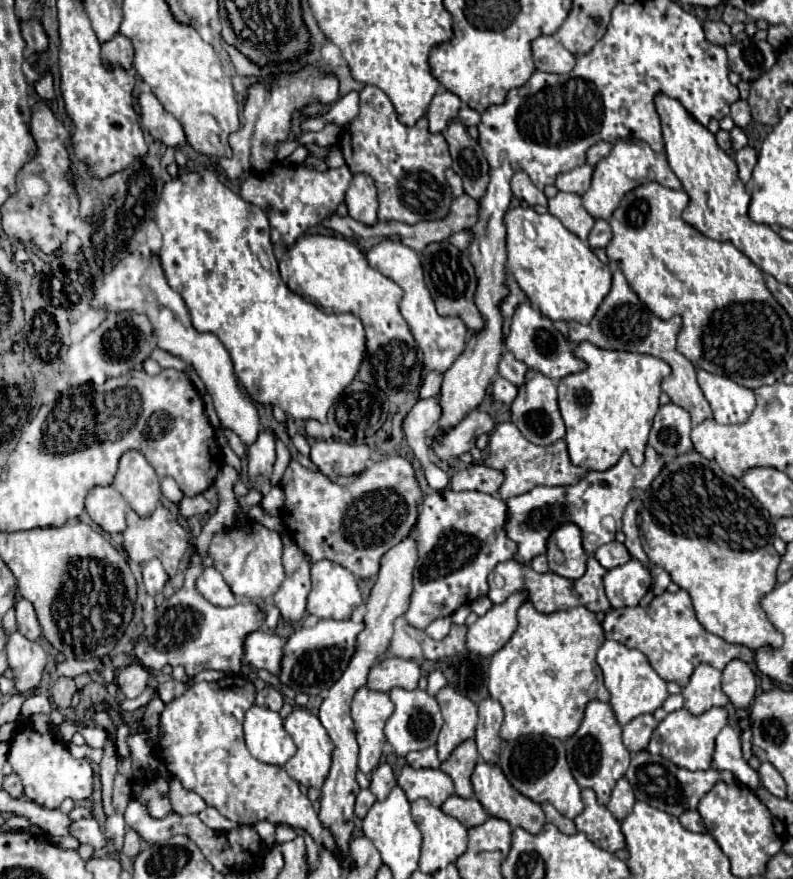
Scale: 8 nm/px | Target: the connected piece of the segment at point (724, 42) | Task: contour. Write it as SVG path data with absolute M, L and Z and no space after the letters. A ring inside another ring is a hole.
M704 22L704 30L706 30L706 38L716 44L716 46L728 46L732 44L732 34L730 34L730 26L720 22Z

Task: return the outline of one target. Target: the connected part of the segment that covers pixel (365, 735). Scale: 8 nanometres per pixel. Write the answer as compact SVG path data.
M364 686L356 692L350 710L356 728L356 740L360 746L358 768L364 774L370 774L380 762L382 746L386 744L382 730L384 730L384 722L394 712L394 704L388 694Z

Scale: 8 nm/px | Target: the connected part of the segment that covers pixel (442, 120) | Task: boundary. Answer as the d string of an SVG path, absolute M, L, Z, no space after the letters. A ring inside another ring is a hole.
M438 92L430 106L428 106L428 122L430 122L430 132L444 132L446 126L458 116L458 110L460 110L462 102L456 94L452 92Z

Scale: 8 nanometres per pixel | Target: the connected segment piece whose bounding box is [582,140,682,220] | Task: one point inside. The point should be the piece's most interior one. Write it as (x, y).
(631, 163)

